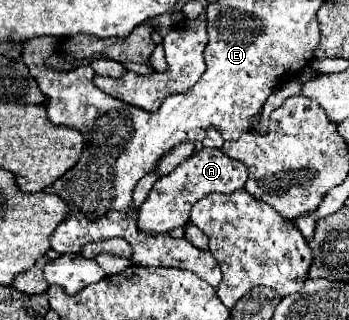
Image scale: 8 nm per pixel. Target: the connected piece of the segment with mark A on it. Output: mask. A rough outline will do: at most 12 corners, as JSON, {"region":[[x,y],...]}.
{"region":[[202,148],[154,184],[138,224],[184,226],[194,202],[244,188],[248,168]]}

